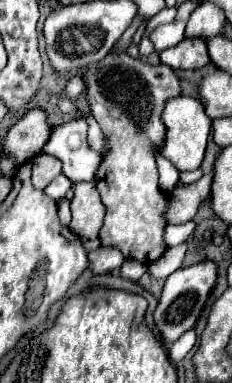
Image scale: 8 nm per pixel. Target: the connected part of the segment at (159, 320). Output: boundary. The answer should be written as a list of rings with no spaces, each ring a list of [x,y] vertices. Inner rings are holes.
[[[210,260],[192,264],[192,266],[186,266],[186,268],[178,268],[176,272],[172,272],[166,278],[166,284],[162,288],[158,306],[154,310],[154,324],[156,324],[156,328],[160,330],[160,334],[166,342],[174,342],[186,330],[194,328],[194,324],[200,316],[200,310],[202,310],[214,282],[216,282],[216,264],[210,262]]]

